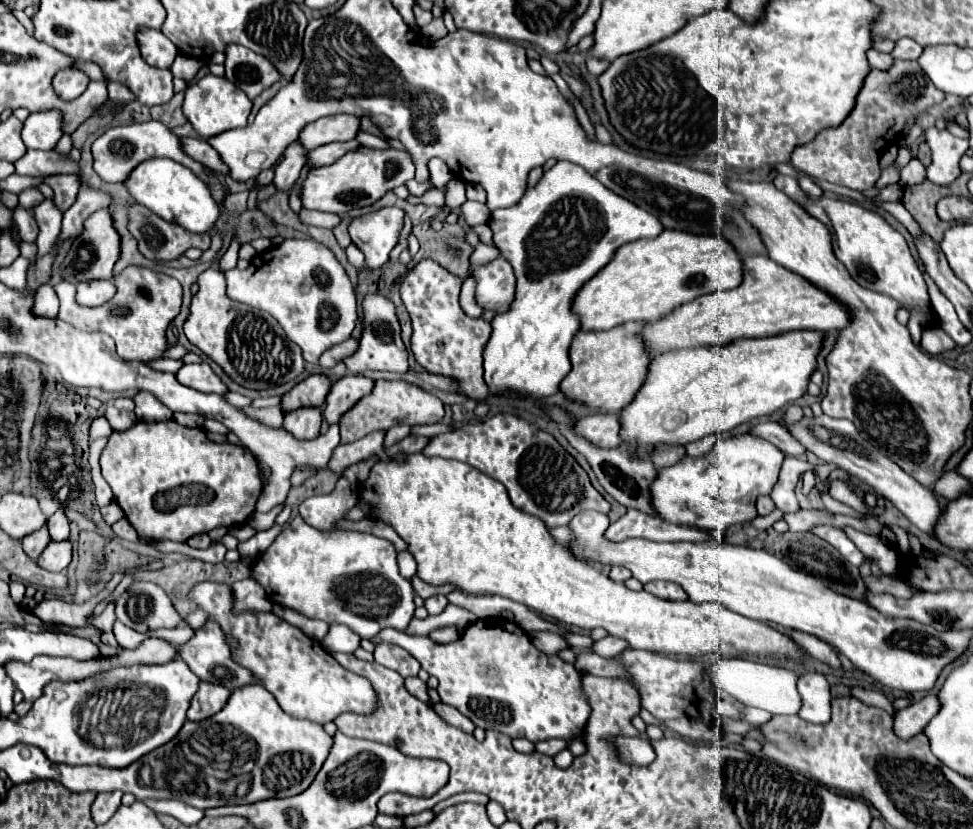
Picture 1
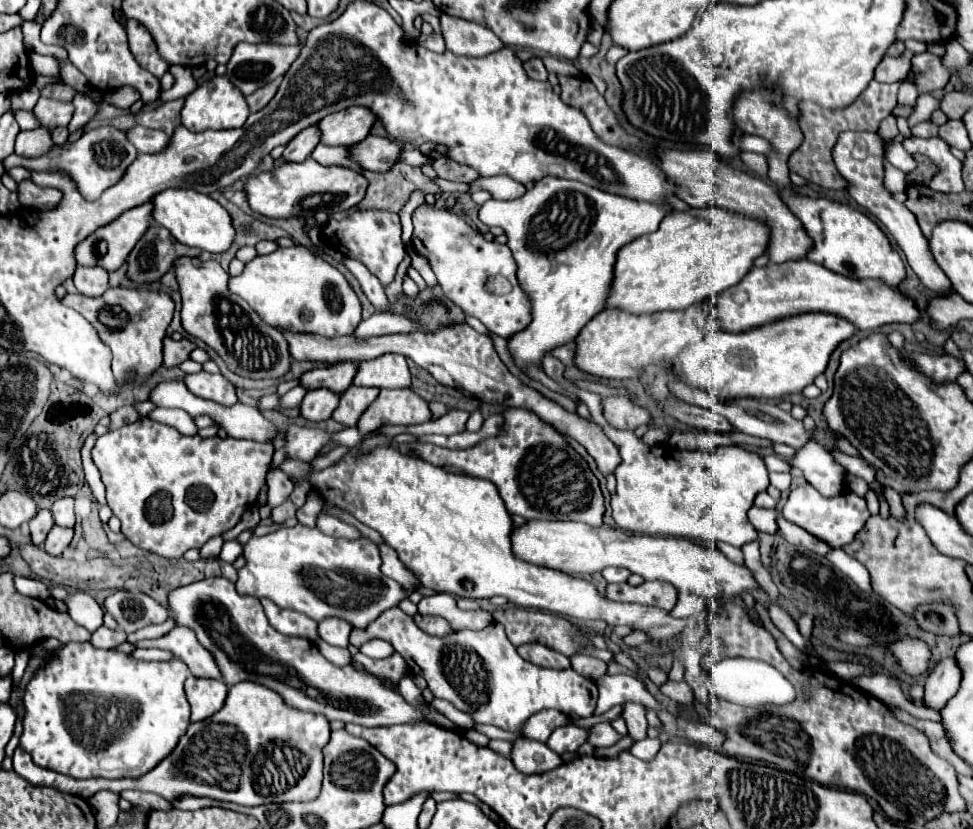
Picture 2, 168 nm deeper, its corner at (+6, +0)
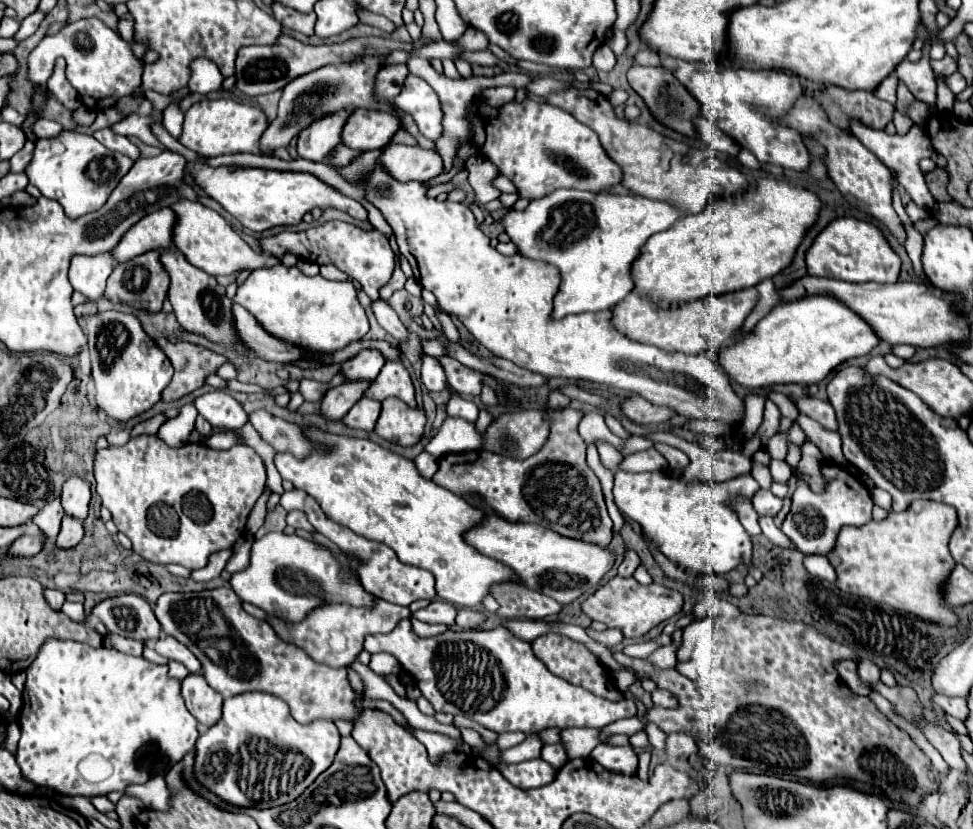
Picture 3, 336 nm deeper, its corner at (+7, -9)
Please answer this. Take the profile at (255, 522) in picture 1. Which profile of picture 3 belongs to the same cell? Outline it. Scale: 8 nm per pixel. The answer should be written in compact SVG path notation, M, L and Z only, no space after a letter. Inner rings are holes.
M400 399L382 401L382 413L376 423L376 433L396 445L416 445L424 433L424 411L406 407Z

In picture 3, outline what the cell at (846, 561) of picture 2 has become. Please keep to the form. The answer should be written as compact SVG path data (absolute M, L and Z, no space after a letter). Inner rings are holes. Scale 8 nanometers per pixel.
M806 555L804 567L812 577L818 577L818 579L824 579L830 583L834 583L834 579L836 579L836 571L830 565L830 561L826 559L826 555Z

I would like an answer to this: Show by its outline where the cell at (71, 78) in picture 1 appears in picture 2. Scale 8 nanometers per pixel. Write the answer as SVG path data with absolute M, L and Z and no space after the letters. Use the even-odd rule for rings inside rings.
M59 80L55 86L41 88L41 96L43 98L53 98L53 100L61 100L61 102L73 102L73 98L75 98L73 94L77 94L77 90L73 90L63 80Z

